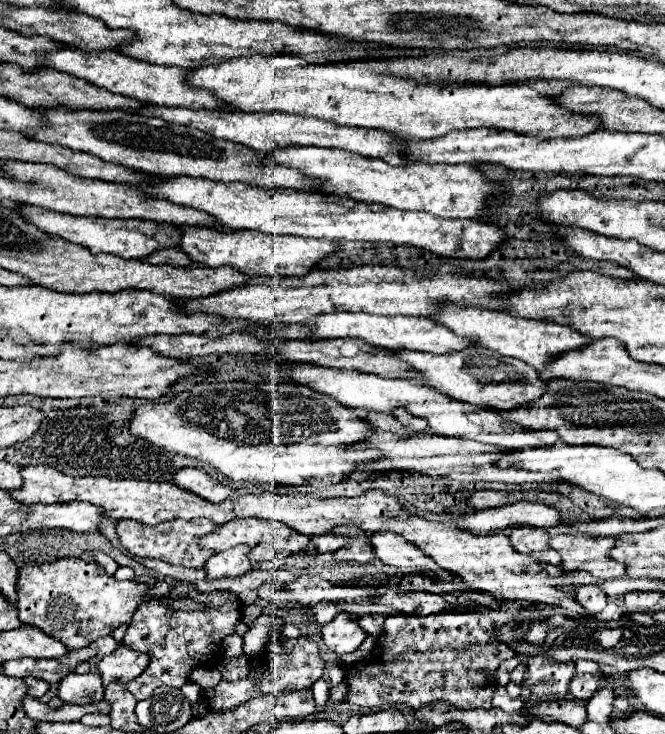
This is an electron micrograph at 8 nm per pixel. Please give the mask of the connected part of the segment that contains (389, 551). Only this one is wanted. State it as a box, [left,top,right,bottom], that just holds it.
[371,532,433,570]

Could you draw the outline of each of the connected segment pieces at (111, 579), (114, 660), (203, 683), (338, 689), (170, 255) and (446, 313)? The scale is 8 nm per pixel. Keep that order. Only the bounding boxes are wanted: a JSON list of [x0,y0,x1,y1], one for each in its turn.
[[17,558,149,650],[99,646,151,686],[191,668,221,690],[329,682,347,704],[147,248,193,266],[433,306,591,372]]

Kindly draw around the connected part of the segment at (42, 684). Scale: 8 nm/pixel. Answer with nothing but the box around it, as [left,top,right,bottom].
[25,676,49,698]

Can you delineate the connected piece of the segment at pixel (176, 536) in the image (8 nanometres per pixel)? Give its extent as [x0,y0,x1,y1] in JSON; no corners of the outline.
[117,518,217,568]

